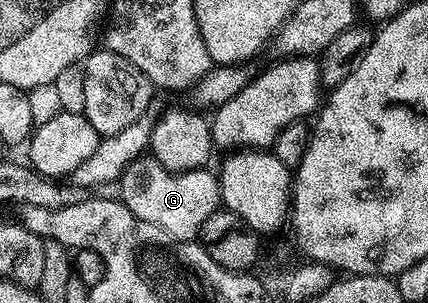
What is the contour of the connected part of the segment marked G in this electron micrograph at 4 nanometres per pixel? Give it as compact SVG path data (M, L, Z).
M151 157L135 159L118 180L118 198L121 203L142 221L158 225L170 237L187 243L199 236L206 217L221 210L220 181L211 170L167 171L161 163Z

